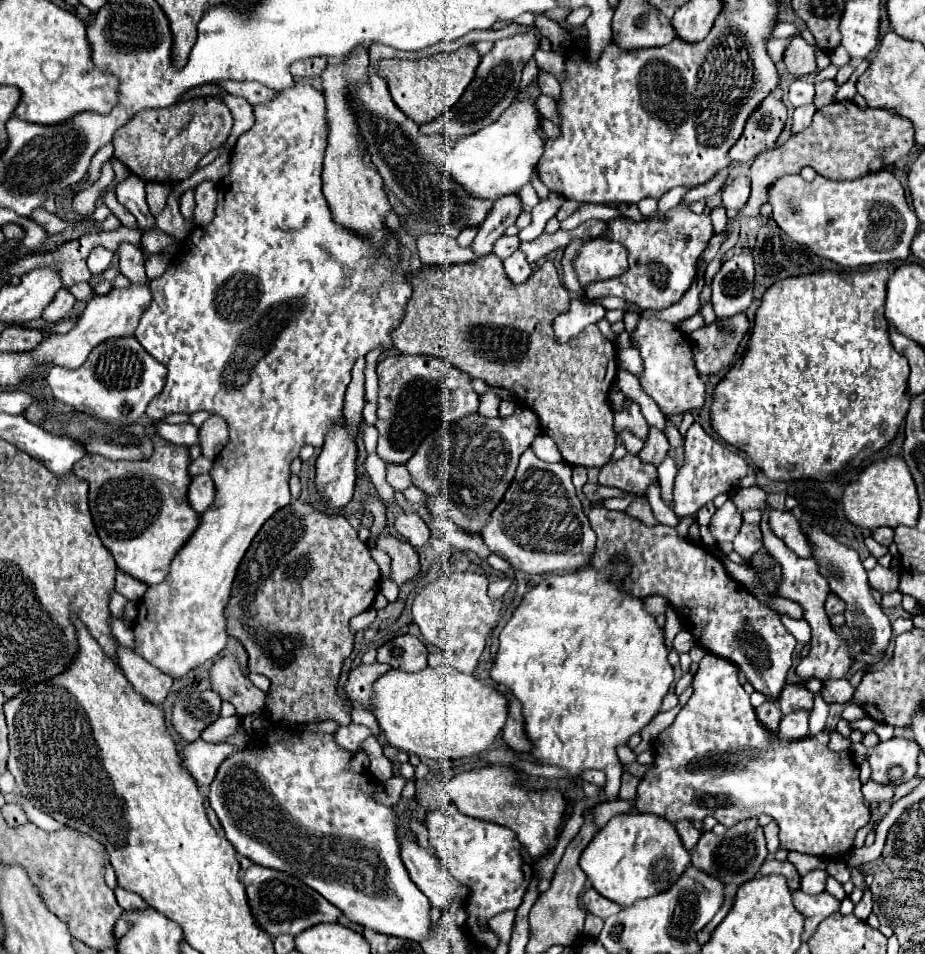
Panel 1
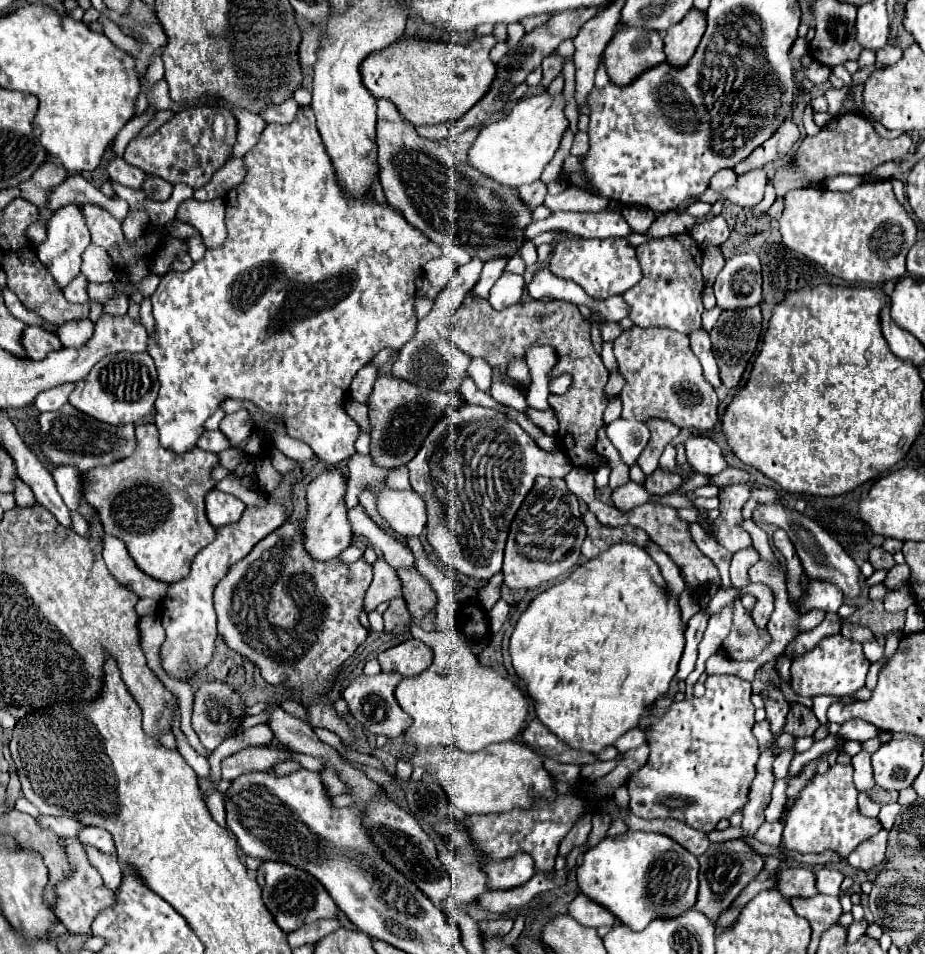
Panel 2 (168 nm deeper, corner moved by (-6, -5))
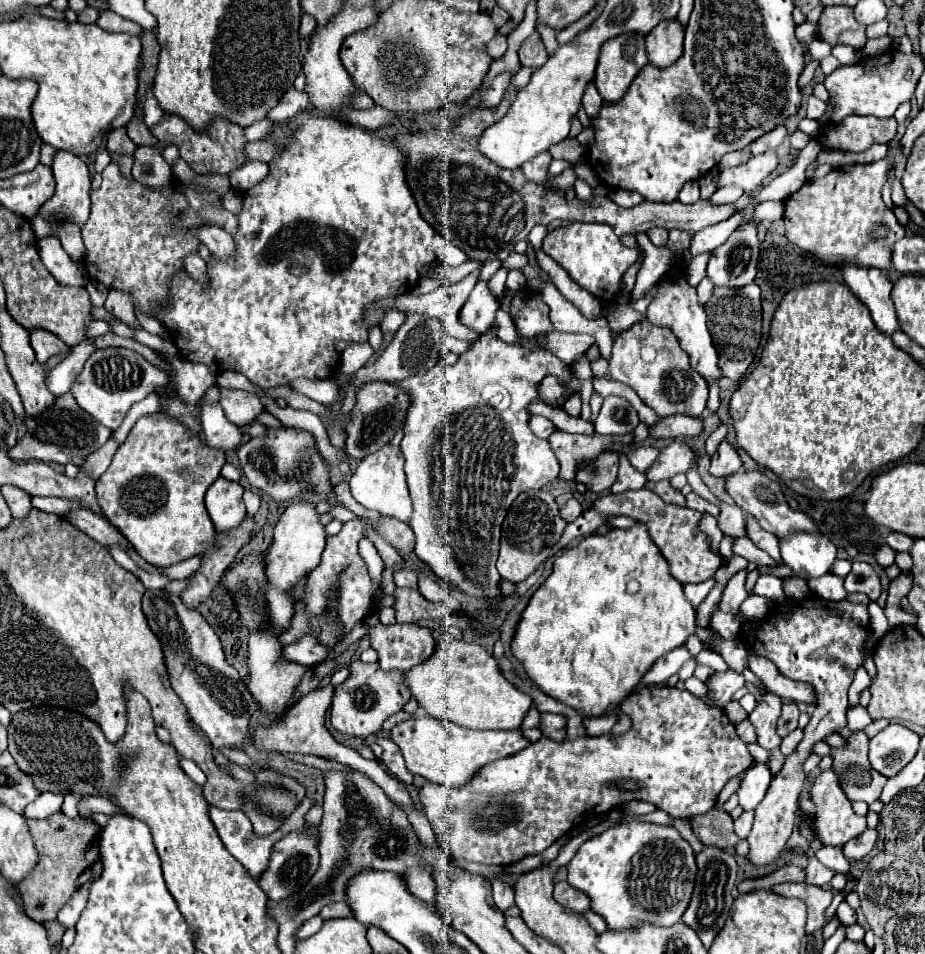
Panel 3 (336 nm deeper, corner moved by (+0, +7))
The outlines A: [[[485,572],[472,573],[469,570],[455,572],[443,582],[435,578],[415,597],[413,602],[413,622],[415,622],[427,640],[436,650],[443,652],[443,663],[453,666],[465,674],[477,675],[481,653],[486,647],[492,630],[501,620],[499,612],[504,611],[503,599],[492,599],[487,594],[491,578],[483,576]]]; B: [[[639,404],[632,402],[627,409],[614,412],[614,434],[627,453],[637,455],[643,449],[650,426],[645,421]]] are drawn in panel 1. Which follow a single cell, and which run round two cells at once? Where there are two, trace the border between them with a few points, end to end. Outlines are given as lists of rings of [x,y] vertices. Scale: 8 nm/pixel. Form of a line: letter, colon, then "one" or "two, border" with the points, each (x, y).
A: one
B: two, border (614, 431), (618, 432), (628, 428), (643, 442)

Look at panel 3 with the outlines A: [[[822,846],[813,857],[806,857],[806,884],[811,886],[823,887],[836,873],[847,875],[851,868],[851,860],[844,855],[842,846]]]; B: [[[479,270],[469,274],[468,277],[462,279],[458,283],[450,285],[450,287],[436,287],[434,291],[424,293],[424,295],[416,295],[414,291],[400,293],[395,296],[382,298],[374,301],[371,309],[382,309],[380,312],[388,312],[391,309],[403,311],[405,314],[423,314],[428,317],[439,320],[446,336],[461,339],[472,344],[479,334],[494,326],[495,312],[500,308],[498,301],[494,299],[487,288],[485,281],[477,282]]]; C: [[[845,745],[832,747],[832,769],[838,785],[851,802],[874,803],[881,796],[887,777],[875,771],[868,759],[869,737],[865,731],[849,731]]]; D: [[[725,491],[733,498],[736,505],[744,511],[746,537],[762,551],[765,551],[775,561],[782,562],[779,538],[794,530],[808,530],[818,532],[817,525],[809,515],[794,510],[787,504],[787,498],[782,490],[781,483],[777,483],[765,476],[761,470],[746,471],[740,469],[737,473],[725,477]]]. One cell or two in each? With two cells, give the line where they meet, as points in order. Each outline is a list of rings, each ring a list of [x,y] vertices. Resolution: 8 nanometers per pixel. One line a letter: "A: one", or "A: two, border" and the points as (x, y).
A: two, border (814, 856), (826, 867), (836, 872)
B: two, border (478, 282), (470, 291), (457, 313), (457, 319), (471, 331), (478, 334)
C: one
D: two, border (744, 512), (749, 513), (764, 530), (771, 532), (778, 538)

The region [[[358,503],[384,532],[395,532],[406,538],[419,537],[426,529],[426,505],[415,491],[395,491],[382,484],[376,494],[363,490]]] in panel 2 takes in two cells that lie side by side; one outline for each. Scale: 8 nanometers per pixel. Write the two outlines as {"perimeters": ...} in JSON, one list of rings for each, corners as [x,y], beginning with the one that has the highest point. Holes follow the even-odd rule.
{"perimeters":[[[[382,484],[376,492],[377,510],[389,522],[390,529],[406,537],[419,537],[426,529],[426,505],[423,499],[412,490],[393,490],[388,485]]],[[[363,490],[361,495],[359,495],[358,503],[361,503],[365,507],[365,511],[370,515],[373,522],[381,528],[382,531],[389,531],[393,533],[394,531],[390,529],[389,522],[384,519],[377,510],[377,497],[371,490]]]]}

